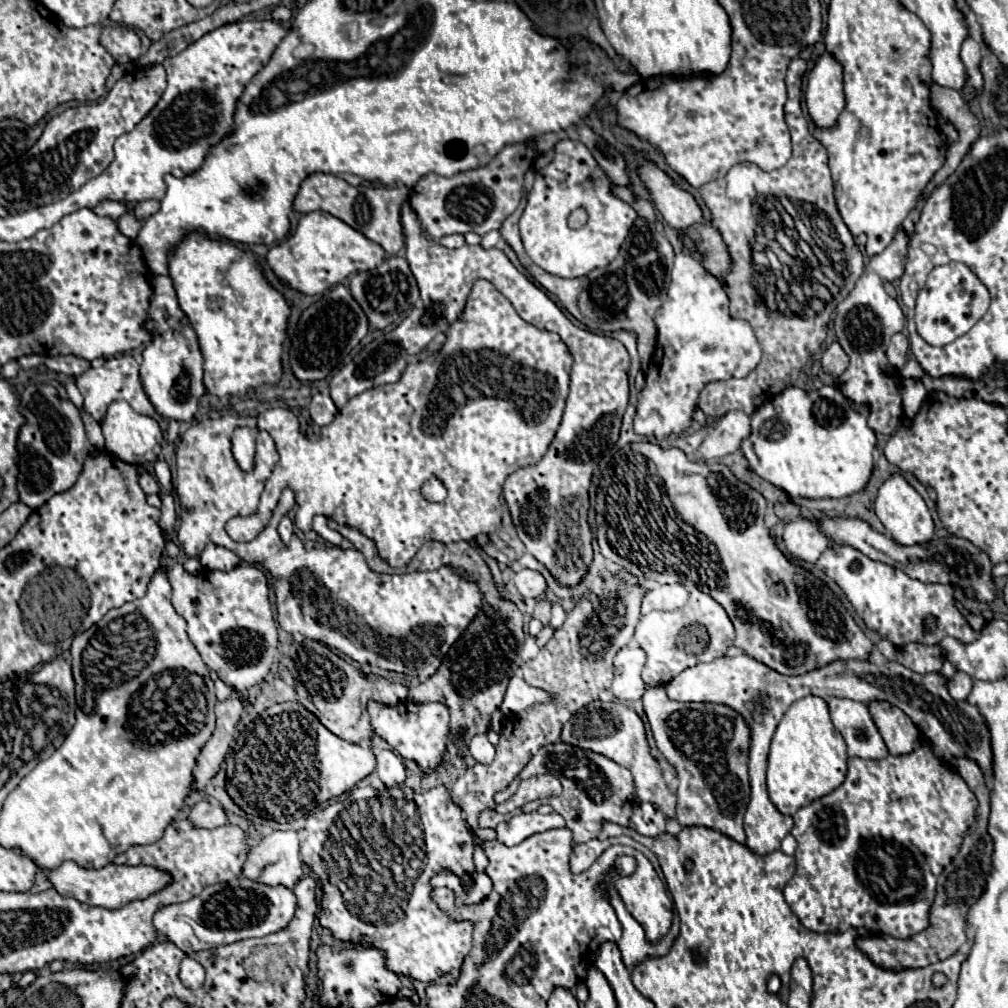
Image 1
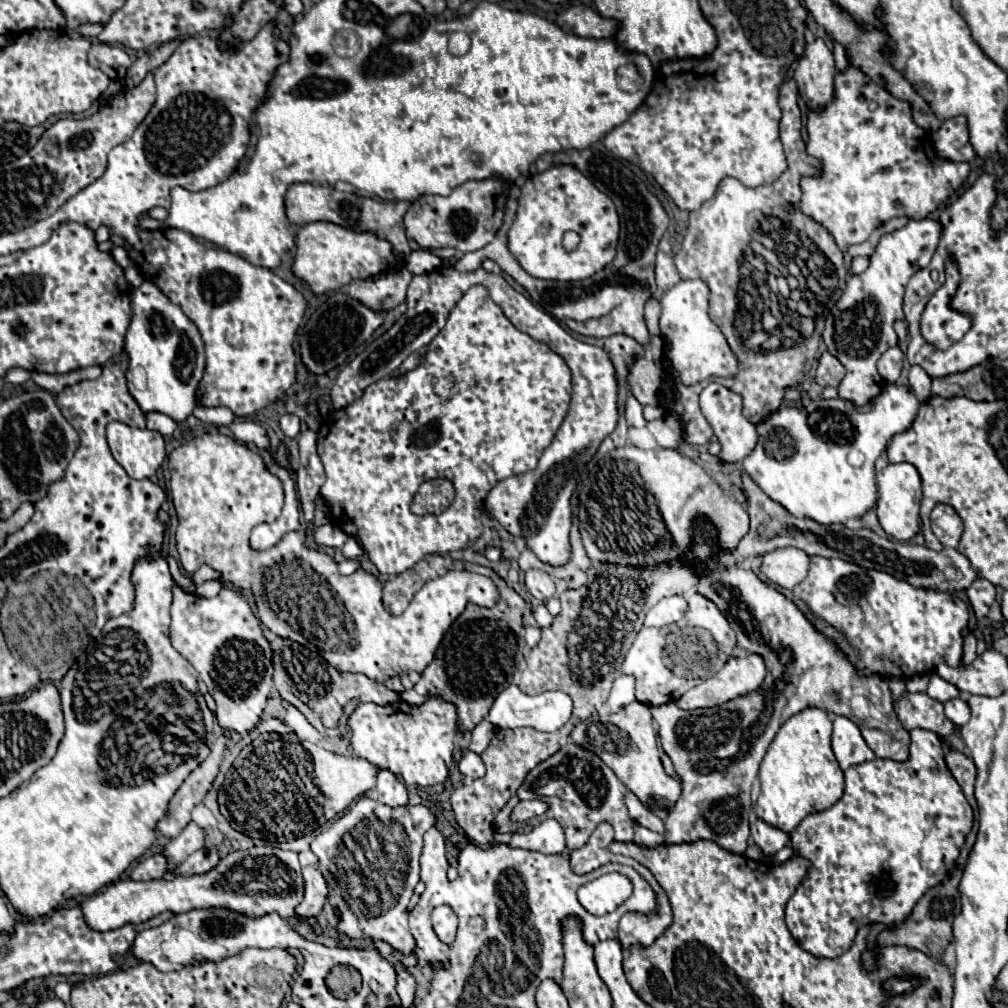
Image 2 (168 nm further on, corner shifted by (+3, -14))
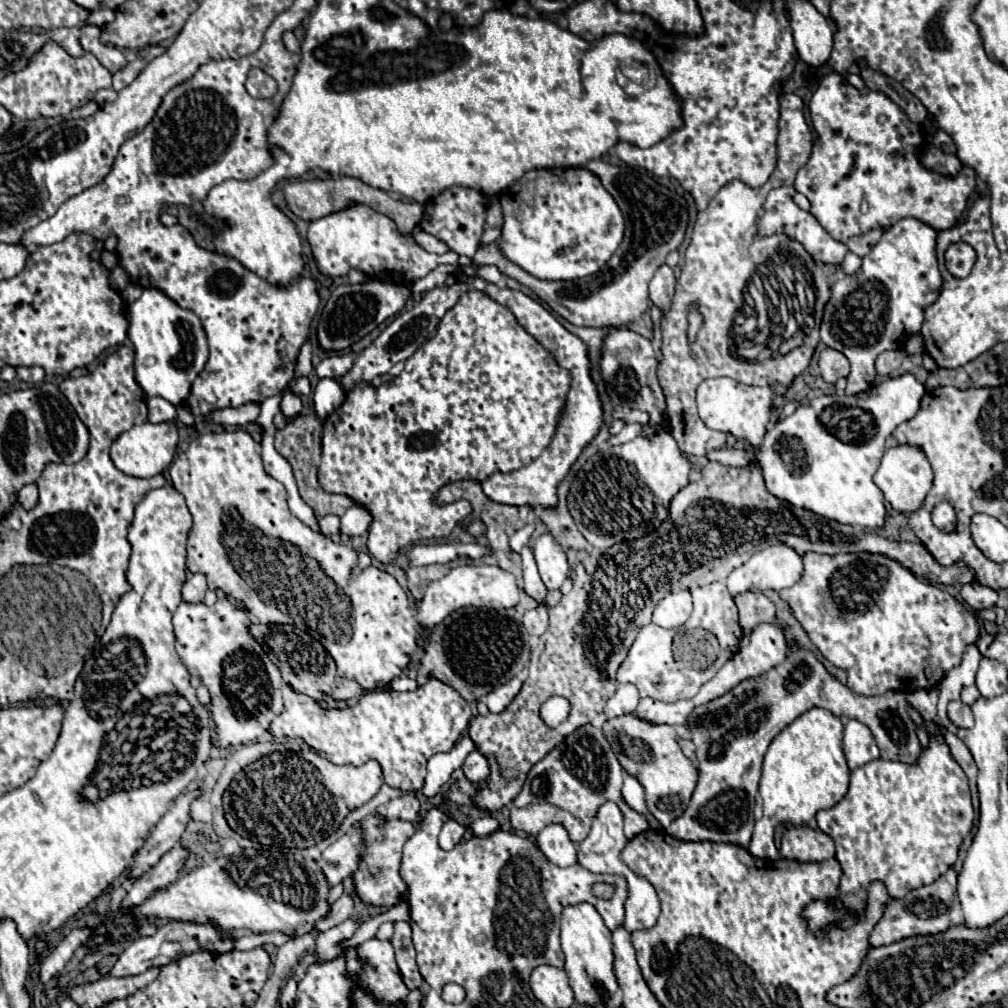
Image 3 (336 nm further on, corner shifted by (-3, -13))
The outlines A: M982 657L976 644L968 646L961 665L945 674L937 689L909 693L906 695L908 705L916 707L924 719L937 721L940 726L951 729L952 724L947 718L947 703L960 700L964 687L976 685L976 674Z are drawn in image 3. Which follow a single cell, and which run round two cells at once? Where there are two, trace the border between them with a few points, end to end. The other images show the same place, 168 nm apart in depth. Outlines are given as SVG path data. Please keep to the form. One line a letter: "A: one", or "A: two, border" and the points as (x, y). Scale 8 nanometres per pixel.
A: two, border (936, 689), (937, 705), (936, 720)

